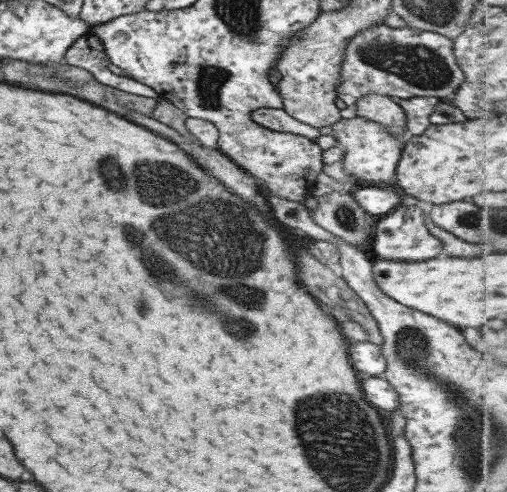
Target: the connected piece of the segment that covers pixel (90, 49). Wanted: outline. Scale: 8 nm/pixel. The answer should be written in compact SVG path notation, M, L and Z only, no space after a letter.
M87 33L78 37L74 41L74 44L66 51L64 58L66 58L64 60L66 64L88 70L105 87L111 87L118 91L145 96L151 99L158 100L160 98L160 95L156 91L137 82L137 80L110 72L107 68L110 64L110 59L105 54L103 42L93 34Z

